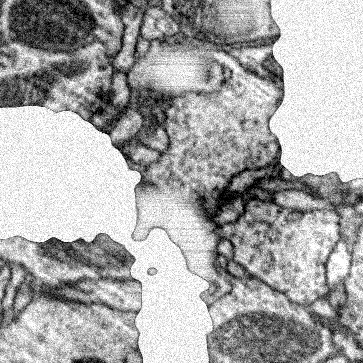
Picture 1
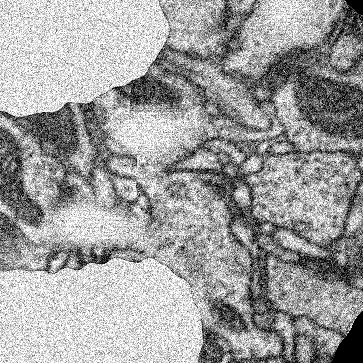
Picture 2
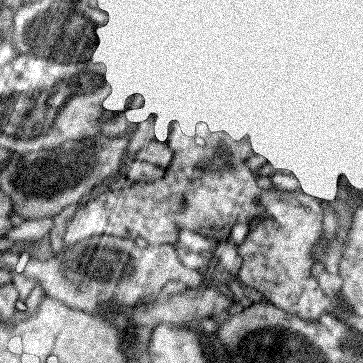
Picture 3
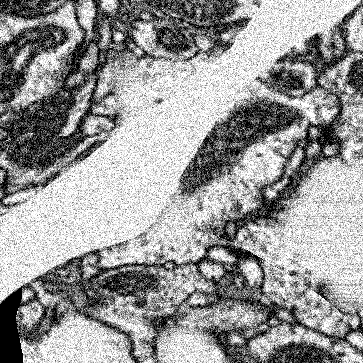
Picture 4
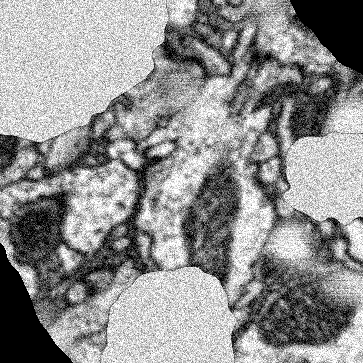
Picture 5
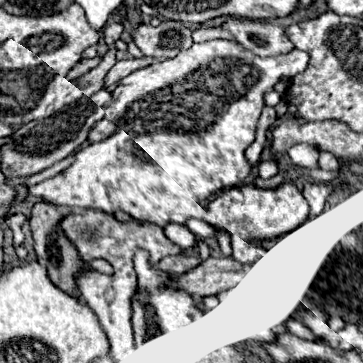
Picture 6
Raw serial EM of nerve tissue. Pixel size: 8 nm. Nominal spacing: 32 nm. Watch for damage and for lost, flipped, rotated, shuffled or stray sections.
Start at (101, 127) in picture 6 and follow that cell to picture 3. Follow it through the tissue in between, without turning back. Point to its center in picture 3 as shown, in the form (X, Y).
(134, 171)

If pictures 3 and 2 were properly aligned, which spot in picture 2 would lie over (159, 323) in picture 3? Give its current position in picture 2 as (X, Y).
(222, 74)

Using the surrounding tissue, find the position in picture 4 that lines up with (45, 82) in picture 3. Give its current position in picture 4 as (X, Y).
(7, 38)

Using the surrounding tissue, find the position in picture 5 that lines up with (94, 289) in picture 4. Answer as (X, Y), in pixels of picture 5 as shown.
(193, 52)

